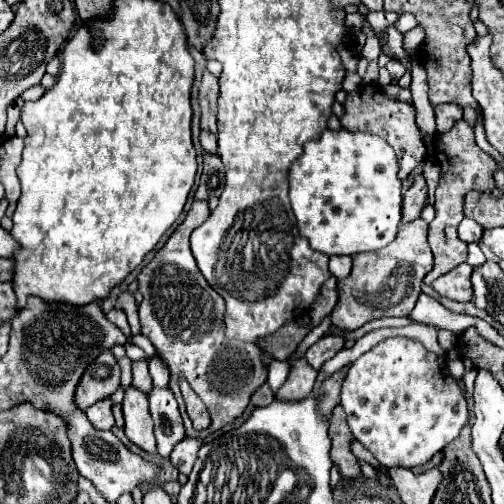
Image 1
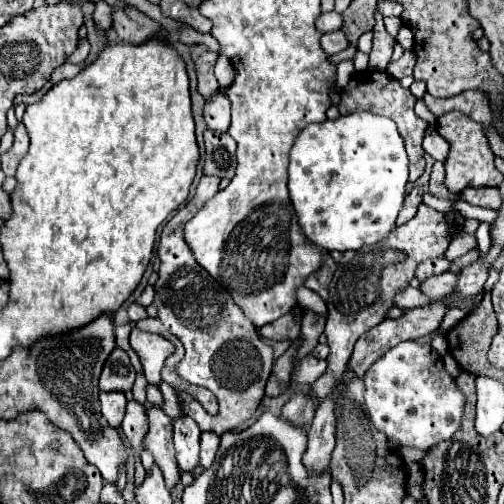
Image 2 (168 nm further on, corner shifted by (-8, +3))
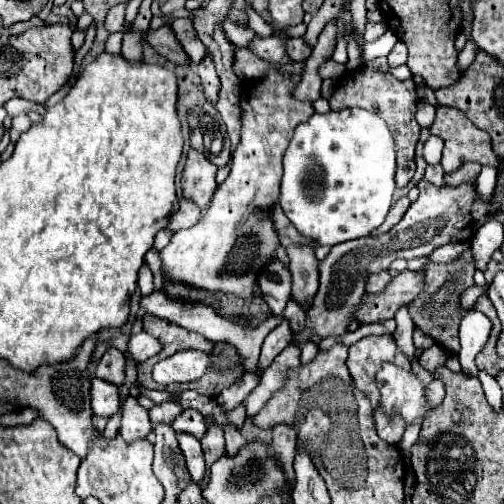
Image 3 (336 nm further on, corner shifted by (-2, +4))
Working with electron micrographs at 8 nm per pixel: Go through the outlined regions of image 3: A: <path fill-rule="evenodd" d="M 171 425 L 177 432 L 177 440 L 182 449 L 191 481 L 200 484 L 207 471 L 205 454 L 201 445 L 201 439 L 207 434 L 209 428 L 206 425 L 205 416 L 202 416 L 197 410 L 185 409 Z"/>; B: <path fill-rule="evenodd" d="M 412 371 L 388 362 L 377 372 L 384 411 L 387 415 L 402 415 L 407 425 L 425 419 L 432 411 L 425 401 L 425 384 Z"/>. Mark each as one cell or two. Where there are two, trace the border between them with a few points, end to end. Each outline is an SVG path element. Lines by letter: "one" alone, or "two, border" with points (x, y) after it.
A: two, border (177, 433), (182, 431), (190, 433), (200, 441)
B: one

